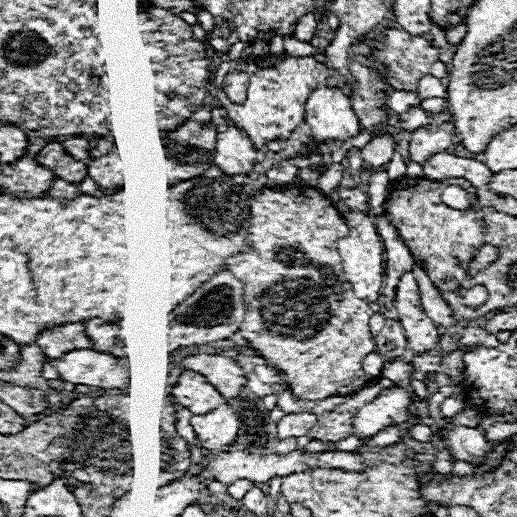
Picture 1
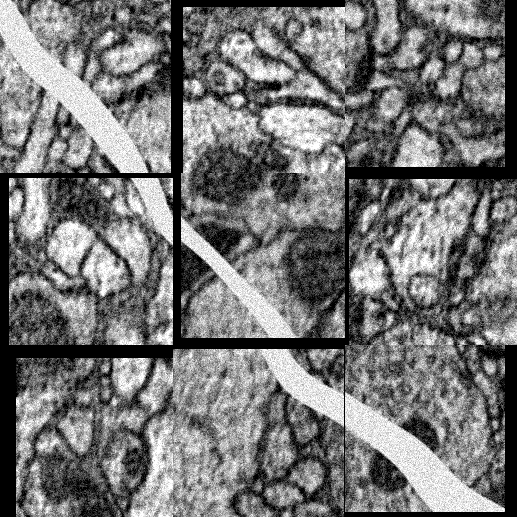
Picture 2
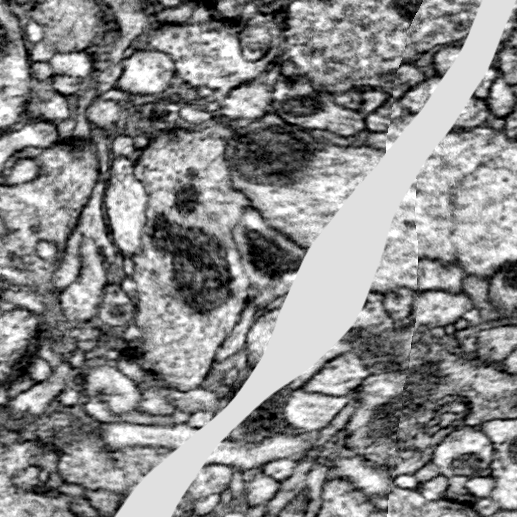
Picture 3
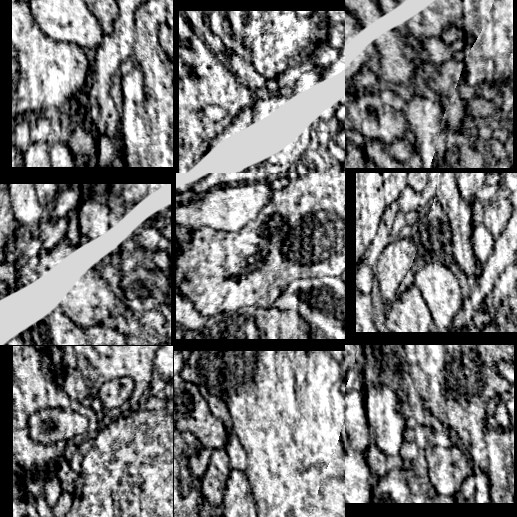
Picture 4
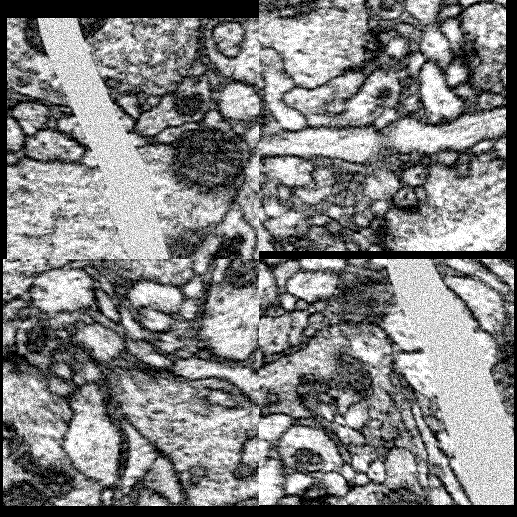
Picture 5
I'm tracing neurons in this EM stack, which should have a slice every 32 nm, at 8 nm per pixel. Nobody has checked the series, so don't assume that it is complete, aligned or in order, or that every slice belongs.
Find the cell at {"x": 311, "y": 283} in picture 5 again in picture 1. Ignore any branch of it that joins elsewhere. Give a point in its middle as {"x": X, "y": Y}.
{"x": 93, "y": 369}

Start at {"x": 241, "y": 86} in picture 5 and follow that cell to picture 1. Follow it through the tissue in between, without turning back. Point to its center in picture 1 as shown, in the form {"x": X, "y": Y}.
{"x": 233, "y": 152}

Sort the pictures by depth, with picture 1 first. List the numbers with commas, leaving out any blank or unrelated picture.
1, 2, 3, 4, 5

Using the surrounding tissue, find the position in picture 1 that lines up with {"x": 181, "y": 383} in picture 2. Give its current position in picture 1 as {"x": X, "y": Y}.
{"x": 62, "y": 302}

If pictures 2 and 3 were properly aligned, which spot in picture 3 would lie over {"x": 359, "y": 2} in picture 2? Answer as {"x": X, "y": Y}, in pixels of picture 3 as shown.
{"x": 12, "y": 168}

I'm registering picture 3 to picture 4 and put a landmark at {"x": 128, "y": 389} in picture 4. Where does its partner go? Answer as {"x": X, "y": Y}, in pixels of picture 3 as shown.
{"x": 258, "y": 52}

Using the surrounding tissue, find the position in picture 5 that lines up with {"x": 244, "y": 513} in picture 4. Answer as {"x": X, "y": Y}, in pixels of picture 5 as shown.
{"x": 41, "y": 149}

